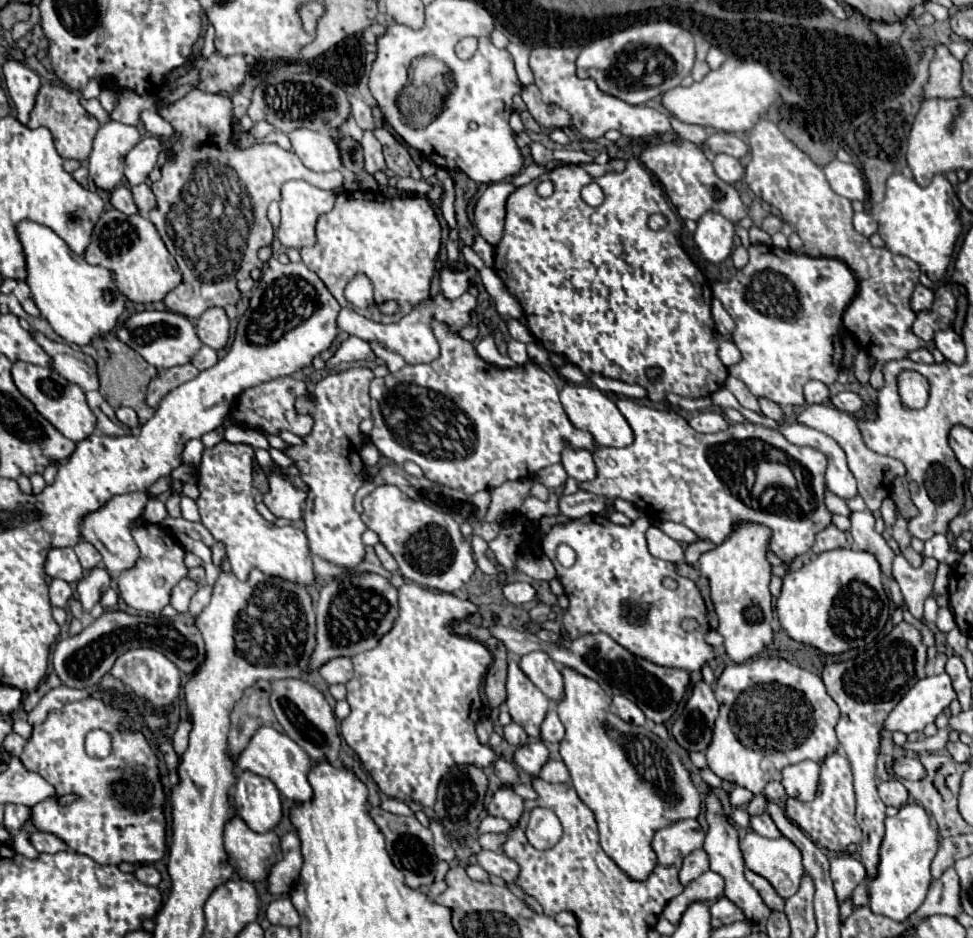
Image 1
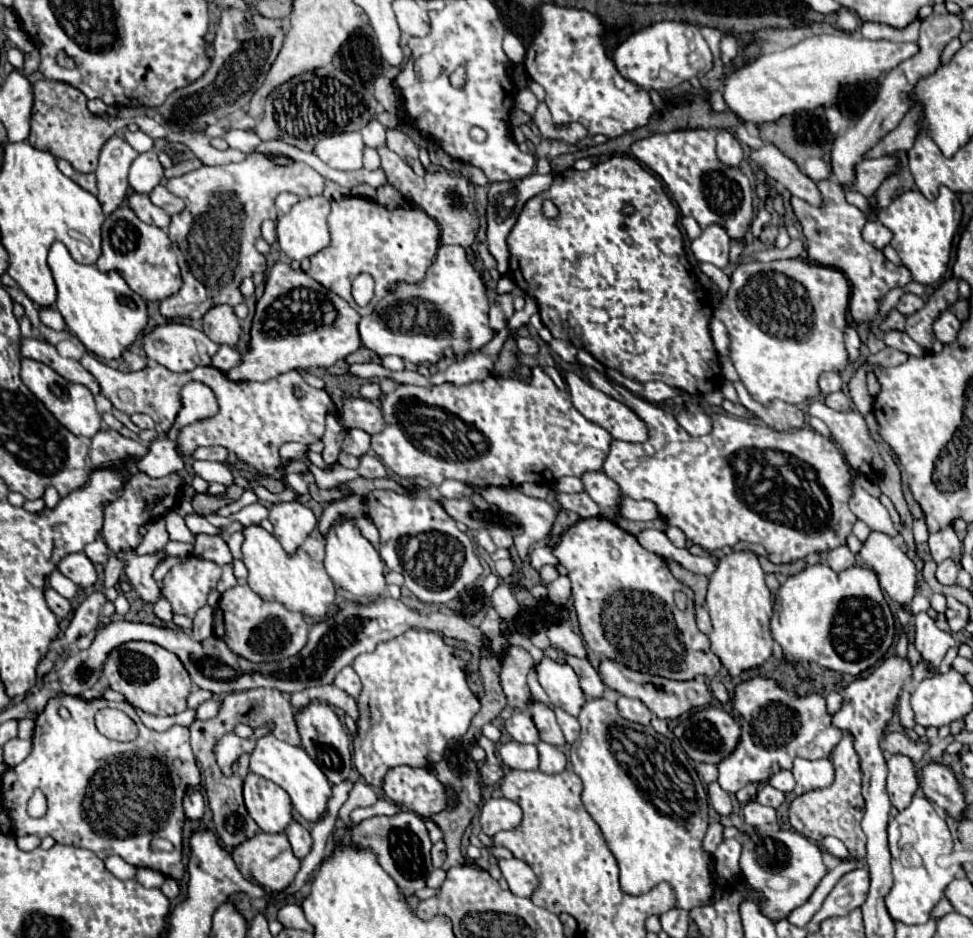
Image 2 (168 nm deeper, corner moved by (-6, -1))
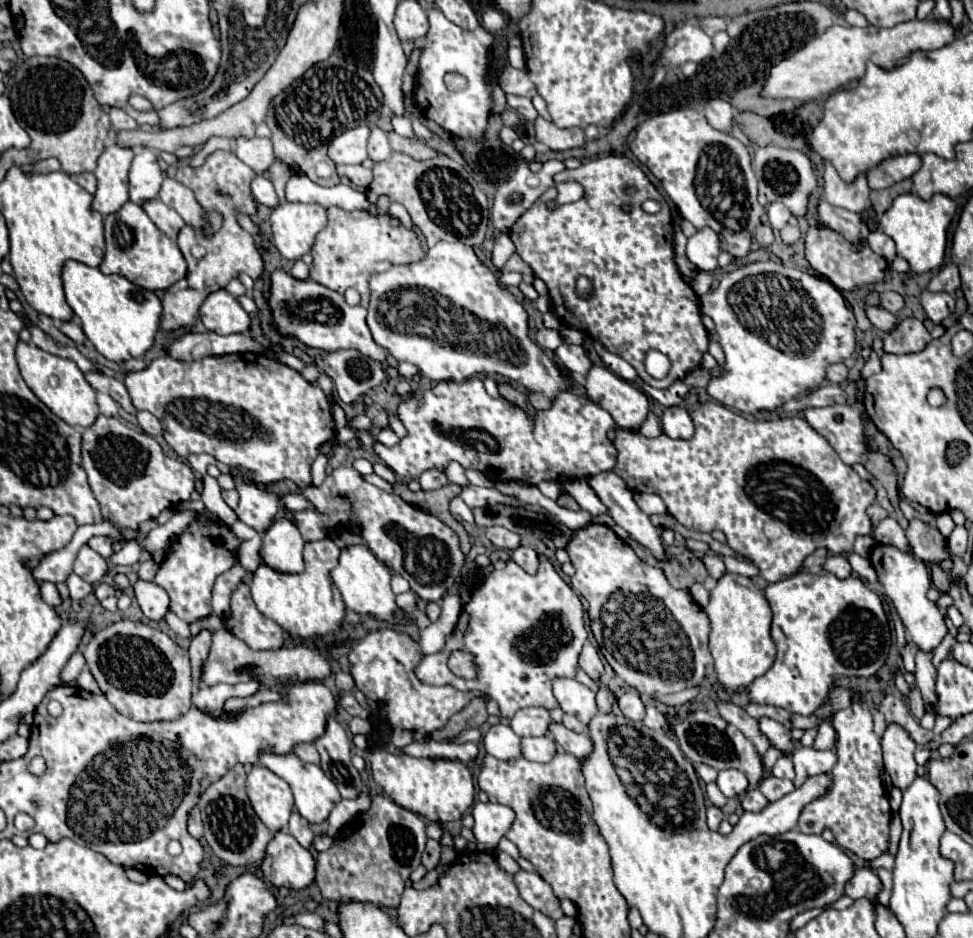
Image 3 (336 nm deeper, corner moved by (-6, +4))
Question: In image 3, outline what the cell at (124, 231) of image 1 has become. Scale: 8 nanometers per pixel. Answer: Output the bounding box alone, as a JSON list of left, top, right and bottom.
[99,202,187,290]

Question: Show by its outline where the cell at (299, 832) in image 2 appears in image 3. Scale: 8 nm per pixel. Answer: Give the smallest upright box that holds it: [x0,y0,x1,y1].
[289,812,313,848]

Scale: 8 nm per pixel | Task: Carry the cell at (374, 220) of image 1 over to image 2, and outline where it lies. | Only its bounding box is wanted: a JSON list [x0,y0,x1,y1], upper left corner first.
[307,197,439,315]

